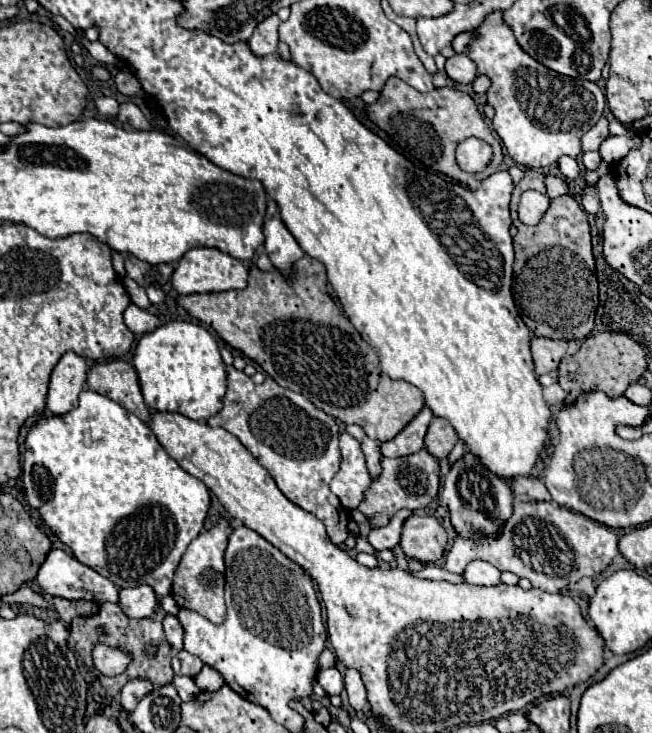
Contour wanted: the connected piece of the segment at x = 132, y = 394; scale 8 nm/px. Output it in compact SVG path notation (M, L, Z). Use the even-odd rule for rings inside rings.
M122 359L98 361L88 371L88 387L120 403L124 409L140 417L144 423L150 421L152 413L144 403L144 397L140 391L140 379L132 363Z

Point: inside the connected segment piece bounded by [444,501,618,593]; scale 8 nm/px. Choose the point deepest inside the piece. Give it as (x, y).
(552, 546)

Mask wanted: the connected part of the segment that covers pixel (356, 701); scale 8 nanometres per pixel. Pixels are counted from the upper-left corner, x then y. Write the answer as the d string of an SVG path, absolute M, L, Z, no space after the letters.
M346 669L344 687L346 687L348 699L350 699L350 707L356 713L364 713L366 707L368 707L368 701L366 701L366 687L364 687L364 683L360 679L360 673L354 671L354 669Z

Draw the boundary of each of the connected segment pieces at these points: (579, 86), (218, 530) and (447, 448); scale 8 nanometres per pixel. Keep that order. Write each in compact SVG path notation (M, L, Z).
M494 11L486 17L486 21L476 29L478 31L478 41L474 41L466 55L478 65L478 73L488 75L492 81L492 87L488 89L488 103L494 107L496 115L492 119L492 125L496 129L496 133L500 135L504 147L508 149L510 157L524 165L524 167L548 167L558 163L558 159L562 155L568 157L578 157L580 155L580 137L592 129L598 119L602 117L604 105L606 105L606 95L602 93L602 89L592 83L592 81L584 81L584 79L570 79L564 77L548 67L544 67L542 63L538 63L536 59L532 59L530 55L526 55L520 45L514 39L514 33L510 27L506 27L502 23L502 13Z
M218 517L218 523L202 531L186 549L172 581L172 597L176 603L184 609L192 609L206 617L212 623L222 623L226 617L226 605L224 605L224 551L228 545L228 535L232 533L232 527L226 517Z
M434 417L430 427L428 427L428 433L426 433L426 439L424 439L424 447L438 459L442 457L448 457L448 453L454 449L458 441L458 435L452 427L452 423L448 423L448 419L442 419L442 417Z

